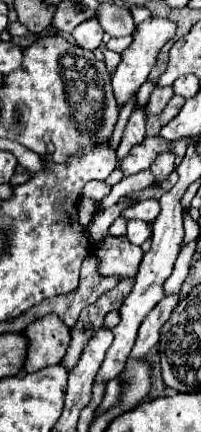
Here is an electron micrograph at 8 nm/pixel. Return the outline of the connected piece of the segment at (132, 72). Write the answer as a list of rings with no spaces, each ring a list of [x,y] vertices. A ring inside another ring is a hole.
[[[151,16],[149,20],[137,24],[135,32],[133,32],[133,42],[131,46],[121,54],[121,62],[117,66],[117,72],[113,76],[113,92],[117,98],[117,104],[123,106],[131,94],[135,94],[141,84],[147,80],[153,64],[157,62],[157,54],[161,52],[161,48],[175,36],[175,24],[169,18],[161,18],[161,16]]]

